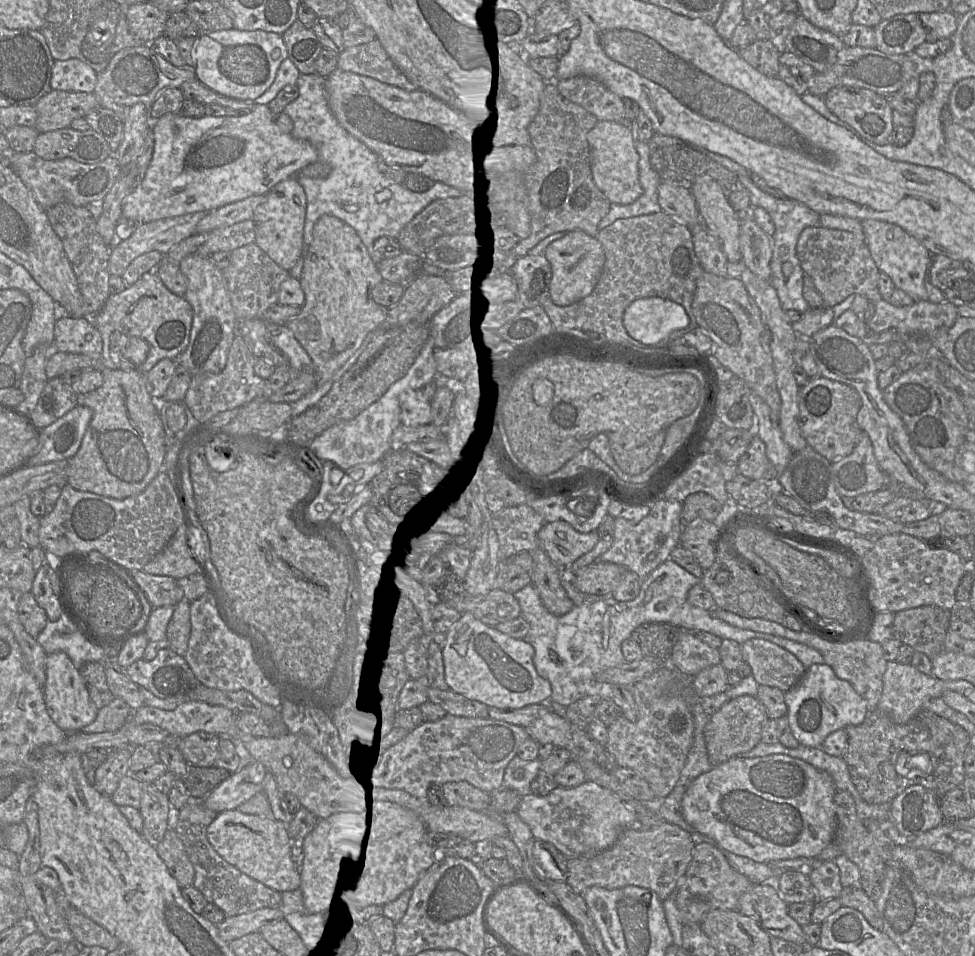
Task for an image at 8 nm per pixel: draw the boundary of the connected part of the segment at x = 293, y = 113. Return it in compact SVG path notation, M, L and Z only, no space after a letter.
M317 73L300 74L296 83L298 96L283 110L293 122L290 134L296 139L311 143L317 149L318 161L331 167L330 173L322 178L299 174L294 176L303 187L307 198L303 255L309 250L316 221L320 216L328 214L353 227L372 258L376 239L383 236L398 238L401 230L434 200L468 193L438 181L427 191L415 192L403 183L389 179L378 156L338 123L328 105L325 80L326 77Z

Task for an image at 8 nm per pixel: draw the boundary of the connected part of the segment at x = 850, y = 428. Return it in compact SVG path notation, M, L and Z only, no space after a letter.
M820 375L810 377L809 382L799 389L798 406L799 427L807 445L832 463L852 453L862 433L857 423L861 400L853 387Z

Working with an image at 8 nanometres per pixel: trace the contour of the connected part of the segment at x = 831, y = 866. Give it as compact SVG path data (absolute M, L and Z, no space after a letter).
M823 861L809 871L808 876L817 894L817 901L838 898L843 886L837 865L831 861Z

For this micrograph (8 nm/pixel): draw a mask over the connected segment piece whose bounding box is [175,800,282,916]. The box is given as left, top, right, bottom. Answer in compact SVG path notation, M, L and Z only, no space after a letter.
M195 800L175 812L175 831L181 838L195 869L193 887L203 893L209 903L221 909L227 916L237 916L262 908L280 908L282 905L280 892L242 873L224 860L210 844L207 829L217 816L218 813L206 808L202 801Z

